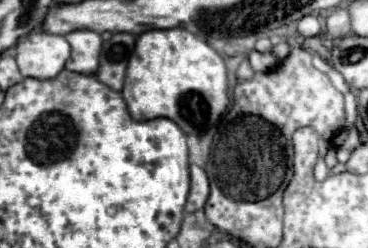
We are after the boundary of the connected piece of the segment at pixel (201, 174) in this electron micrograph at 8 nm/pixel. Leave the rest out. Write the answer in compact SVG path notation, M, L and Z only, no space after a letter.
M191 164L191 190L187 196L187 206L185 212L197 212L201 208L205 208L207 198L209 198L209 178L205 174L205 170L197 164Z

